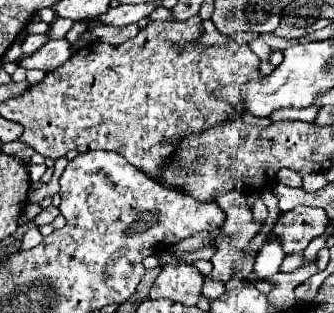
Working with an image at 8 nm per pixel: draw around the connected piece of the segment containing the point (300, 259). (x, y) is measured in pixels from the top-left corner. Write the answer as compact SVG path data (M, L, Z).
M299 252L293 255L285 256L281 267L280 272L288 273L294 271L295 269L301 267L304 263L304 254L303 252Z

